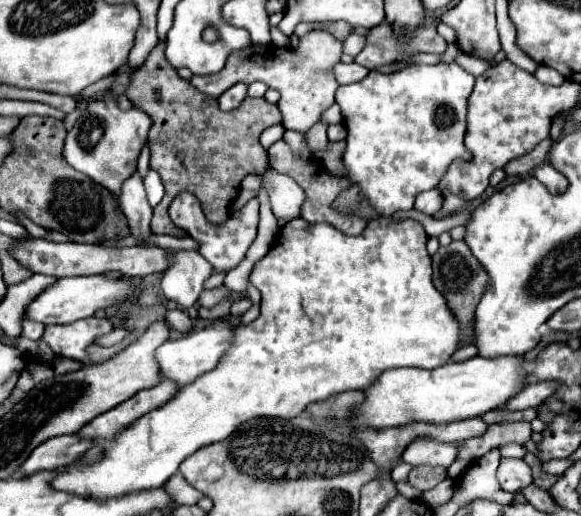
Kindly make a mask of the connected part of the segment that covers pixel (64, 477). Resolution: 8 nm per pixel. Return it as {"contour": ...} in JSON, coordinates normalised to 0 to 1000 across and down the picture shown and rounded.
{"contour":[[[651,419],[647,426],[633,430],[633,438],[627,442],[627,450],[616,453],[616,457],[592,453],[582,442],[568,438],[568,434],[530,434],[520,422],[499,426],[492,438],[485,438],[482,457],[475,465],[475,477],[465,481],[465,488],[448,508],[441,508],[441,516],[437,516],[437,523],[430,531],[430,547],[451,570],[448,612],[437,624],[423,628],[423,632],[406,632],[403,636],[399,667],[396,667],[389,690],[375,702],[375,709],[365,721],[348,725],[341,736],[334,736],[320,752],[310,752],[299,764],[299,771],[293,771],[279,791],[269,791],[269,795],[255,798],[251,806],[241,806],[224,826],[210,829],[210,837],[203,837],[189,857],[179,860],[179,876],[176,876],[172,891],[155,895],[155,899],[151,895],[141,895],[141,891],[131,891],[120,903],[96,907],[96,922],[86,934],[90,946],[96,946],[103,953],[131,953],[131,961],[158,965],[158,969],[189,969],[189,965],[217,961],[224,953],[248,953],[255,946],[275,946],[275,942],[282,942],[282,934],[293,922],[299,922],[306,915],[306,903],[310,903],[310,895],[320,884],[327,884],[341,868],[351,868],[355,860],[368,860],[375,853],[386,853],[420,814],[434,814],[434,810],[444,810],[444,806],[506,810],[506,806],[520,802],[530,783],[554,779],[554,775],[561,775],[568,767],[578,767],[582,760],[630,752],[654,721],[661,721],[668,713],[688,713],[688,709],[754,713],[754,709],[764,709],[775,698],[775,690],[792,674],[792,640],[788,640],[785,616],[768,597],[764,574],[744,550],[744,508],[740,508],[740,496],[733,488],[733,465],[737,465],[737,453],[730,450],[726,434],[716,430],[716,426],[706,426],[706,422],[699,422],[699,426],[678,426],[675,419]]]}

